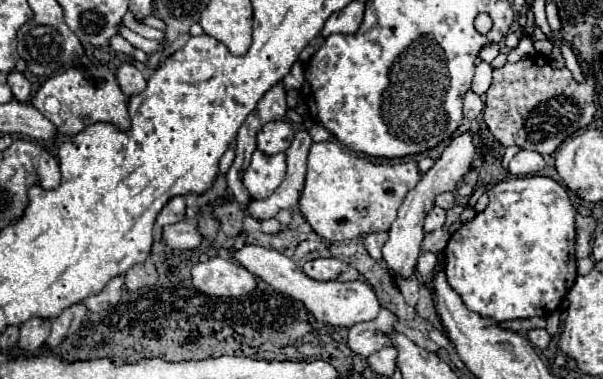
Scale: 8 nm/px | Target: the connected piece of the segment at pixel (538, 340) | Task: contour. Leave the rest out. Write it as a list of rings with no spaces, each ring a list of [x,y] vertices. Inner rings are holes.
[[[544,328],[528,330],[526,336],[528,336],[528,340],[532,342],[532,346],[538,346],[538,348],[546,348],[548,342],[550,342],[550,334],[548,334]]]

